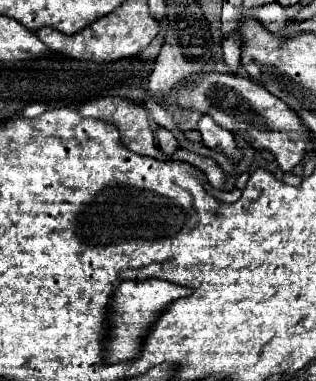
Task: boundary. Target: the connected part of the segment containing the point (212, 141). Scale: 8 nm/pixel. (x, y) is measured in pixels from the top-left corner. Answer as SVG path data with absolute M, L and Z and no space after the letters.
M203 116L199 120L199 132L205 140L205 146L209 148L219 148L223 150L227 156L231 156L233 160L241 160L241 152L235 148L235 140L233 134L221 126L217 126L209 116Z

